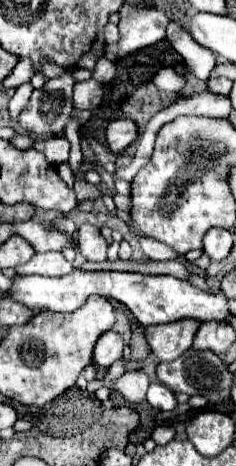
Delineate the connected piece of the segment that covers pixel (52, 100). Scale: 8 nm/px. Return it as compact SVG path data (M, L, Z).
M65 73L59 79L49 79L41 89L35 89L19 115L21 129L45 139L63 137L73 111L73 83L73 75Z

